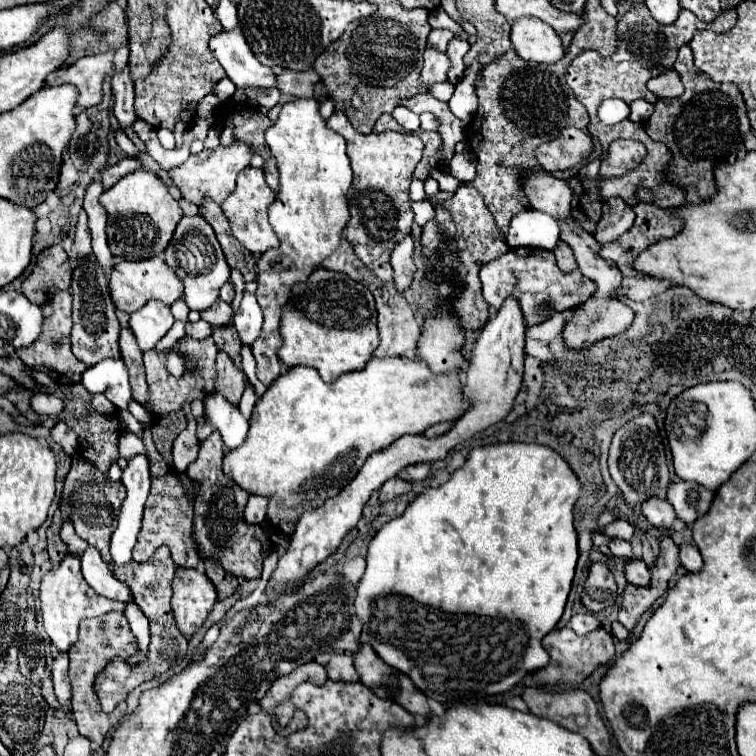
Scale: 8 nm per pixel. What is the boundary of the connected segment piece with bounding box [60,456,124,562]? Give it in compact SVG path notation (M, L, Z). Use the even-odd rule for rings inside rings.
M82 456L72 462L72 468L64 480L60 510L64 516L70 518L70 522L76 528L76 534L100 552L104 562L110 562L110 552L108 552L110 534L116 528L116 516L118 516L120 504L124 500L124 492L120 492L120 490L122 490L120 482L112 482L102 472L92 470L92 462L84 460ZM72 512L74 512L74 516L72 516Z

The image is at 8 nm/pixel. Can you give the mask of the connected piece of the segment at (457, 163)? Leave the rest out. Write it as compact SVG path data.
M470 151L454 155L450 161L450 174L460 183L472 182L476 176L476 157Z

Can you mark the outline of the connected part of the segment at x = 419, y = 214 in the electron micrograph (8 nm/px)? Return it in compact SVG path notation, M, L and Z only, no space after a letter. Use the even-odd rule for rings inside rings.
M422 200L422 202L416 202L414 206L412 206L412 212L414 212L414 220L422 226L422 224L426 224L432 216L434 216L434 212L432 210L428 210L428 208L432 208L432 206L426 206L426 200Z

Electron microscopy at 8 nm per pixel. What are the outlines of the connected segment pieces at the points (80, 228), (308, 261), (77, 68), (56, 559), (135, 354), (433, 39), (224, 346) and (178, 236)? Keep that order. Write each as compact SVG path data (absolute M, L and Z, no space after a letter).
M80 212L78 224L76 224L76 236L74 236L74 248L78 252L78 258L90 256L90 228L88 228L88 218L86 212Z
M294 98L294 100L286 102L280 110L278 120L266 130L266 144L270 146L272 156L278 162L278 172L280 172L280 190L276 194L274 204L268 208L270 224L280 238L280 246L264 252L258 260L256 298L258 298L258 304L262 306L262 312L264 312L264 328L262 328L260 338L252 344L252 354L256 358L258 380L264 386L270 386L280 376L280 360L276 354L278 348L282 346L282 338L278 332L280 308L286 304L290 288L296 282L304 282L310 276L310 272L318 264L322 264L322 260L326 256L330 256L336 250L336 246L344 234L344 228L350 220L346 192L352 184L352 168L350 168L350 160L346 156L344 138L338 132L332 132L328 128L326 120L320 116L320 104L316 98Z
M102 52L94 56L84 56L72 66L58 68L48 76L48 84L74 84L80 90L78 96L78 106L80 108L90 108L102 102L102 82L106 74L114 70L114 52Z
M56 512L50 528L48 528L48 554L52 564L60 564L64 556L68 554L68 546L60 540L60 528L62 528L62 516Z
M124 324L122 332L120 332L120 354L122 354L124 364L130 370L136 402L140 402L144 406L148 402L148 396L146 396L148 386L146 386L146 376L144 376L144 366L142 366L142 352L140 352L140 346L136 344L136 336L132 336L132 330L128 328L128 324Z
M432 30L430 36L428 36L428 42L430 42L432 48L436 48L436 50L446 50L450 38L454 38L454 34L448 32L448 30Z
M230 324L230 326L224 326L224 328L218 328L212 332L212 338L218 346L218 350L226 352L232 362L236 364L236 368L242 370L242 358L240 358L240 350L242 350L242 344L240 344L240 338L238 338L238 332L236 328Z
M184 216L178 222L174 238L164 250L164 260L184 282L184 302L190 310L202 312L204 308L210 308L218 300L218 290L222 288L222 284L230 280L230 268L226 264L222 248L214 236L212 226L202 216Z

